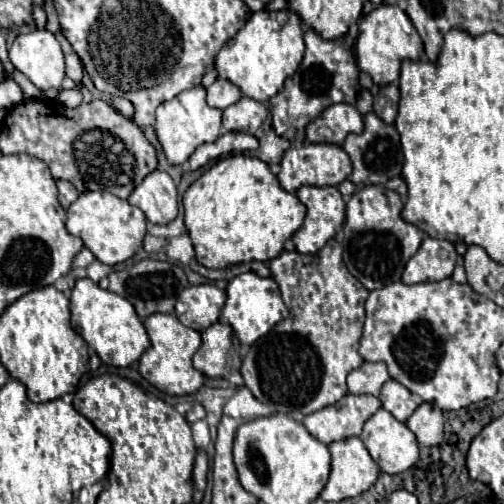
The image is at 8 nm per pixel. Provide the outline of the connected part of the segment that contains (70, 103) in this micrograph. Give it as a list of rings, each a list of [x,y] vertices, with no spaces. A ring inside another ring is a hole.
[[[79,87],[71,89],[71,91],[61,91],[59,93],[59,101],[65,105],[65,107],[79,107],[83,103],[83,93],[79,91]]]

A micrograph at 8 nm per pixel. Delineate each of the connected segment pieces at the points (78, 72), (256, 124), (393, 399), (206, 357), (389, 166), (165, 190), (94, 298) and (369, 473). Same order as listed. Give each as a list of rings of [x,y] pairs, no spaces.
[[[59,31],[55,37],[57,37],[57,41],[61,43],[63,53],[65,53],[65,73],[67,73],[67,77],[71,77],[73,81],[81,81],[81,77],[83,77],[81,59],[77,57],[77,53],[75,53],[73,47],[71,47],[71,43],[65,39],[65,35],[63,35],[61,31]]]
[[[241,97],[237,103],[233,103],[223,111],[223,127],[227,131],[241,131],[255,135],[265,119],[267,109],[263,107],[263,103],[251,97]]]
[[[389,379],[383,385],[379,399],[383,403],[383,409],[387,409],[397,421],[407,421],[411,417],[411,413],[419,405],[415,401],[413,393],[405,385],[401,385],[399,381],[395,381],[395,379]]]
[[[215,323],[201,333],[201,347],[193,357],[195,369],[207,377],[225,377],[233,351],[233,329],[227,323]]]
[[[373,111],[365,115],[365,129],[363,133],[349,133],[343,149],[349,153],[351,163],[353,163],[353,173],[349,175],[349,179],[357,185],[385,185],[389,179],[401,175],[401,167],[403,167],[403,151],[401,151],[401,143],[399,143],[399,133],[397,129],[393,129],[393,125],[387,125],[385,121],[381,121]]]
[[[159,169],[149,173],[127,201],[139,207],[151,223],[169,223],[177,217],[177,187],[173,179]]]
[[[79,279],[71,291],[71,325],[107,365],[129,367],[151,347],[135,307],[121,295],[101,289],[91,279]]]
[[[359,437],[335,441],[329,445],[331,451],[331,475],[321,491],[323,501],[341,501],[359,497],[379,477],[379,465],[371,459]]]

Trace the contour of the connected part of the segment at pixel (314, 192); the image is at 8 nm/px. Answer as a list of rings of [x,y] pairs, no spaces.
[[[301,187],[297,197],[307,207],[307,217],[293,235],[295,249],[317,253],[345,223],[345,201],[337,187]]]

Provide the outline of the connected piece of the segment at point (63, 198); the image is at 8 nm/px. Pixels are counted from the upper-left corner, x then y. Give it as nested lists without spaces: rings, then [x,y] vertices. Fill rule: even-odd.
[[[57,181],[57,189],[59,189],[59,203],[65,209],[79,197],[79,191],[69,181]]]

